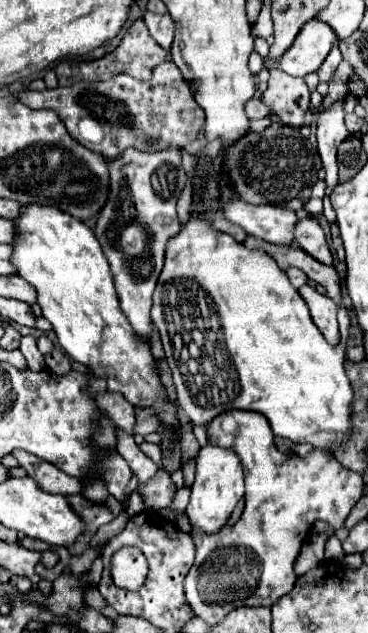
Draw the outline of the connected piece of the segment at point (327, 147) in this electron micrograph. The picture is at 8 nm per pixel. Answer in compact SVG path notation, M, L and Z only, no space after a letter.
M334 103L330 109L318 117L318 153L326 171L326 189L332 191L338 185L338 165L336 149L350 137L350 131L344 127L344 109L342 103Z

